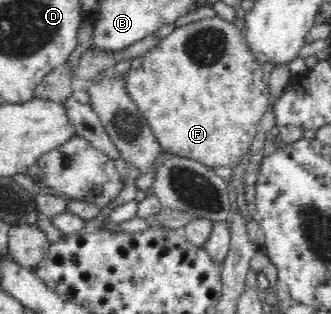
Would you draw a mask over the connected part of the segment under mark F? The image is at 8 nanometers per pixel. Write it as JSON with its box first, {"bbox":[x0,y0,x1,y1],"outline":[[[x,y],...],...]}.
{"bbox":[122,16,270,169],"outline":[[[215,16],[176,27],[158,46],[130,61],[129,70],[122,74],[126,91],[150,125],[164,153],[193,159],[211,168],[229,169],[248,155],[260,121],[270,107],[270,90],[264,83],[262,64],[250,50],[239,24]]]}

